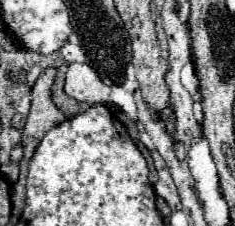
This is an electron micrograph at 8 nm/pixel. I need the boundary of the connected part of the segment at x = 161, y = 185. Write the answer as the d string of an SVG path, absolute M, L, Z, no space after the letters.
M151 152L153 156L153 162L155 162L155 170L159 172L159 180L155 184L155 192L171 206L171 210L181 210L181 200L179 200L179 194L177 194L177 188L173 184L173 178L169 174L169 168L165 164L165 160L157 154L157 152Z

